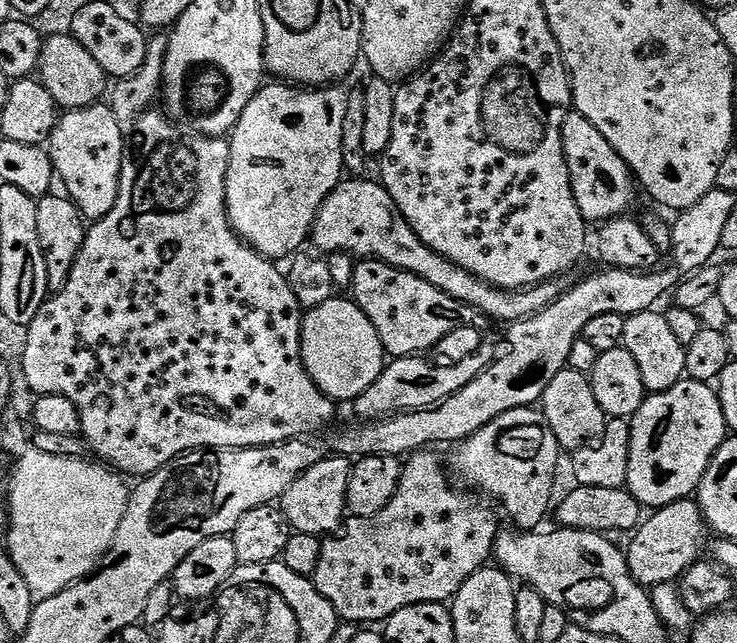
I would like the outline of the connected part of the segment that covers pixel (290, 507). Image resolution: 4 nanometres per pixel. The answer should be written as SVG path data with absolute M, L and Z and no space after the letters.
M336 456L333 460L332 457L325 458L322 462L310 466L310 470L298 477L290 490L286 490L282 497L282 510L293 532L328 538L341 531L348 511L346 490L352 473L352 464L347 460L349 457L344 456Z

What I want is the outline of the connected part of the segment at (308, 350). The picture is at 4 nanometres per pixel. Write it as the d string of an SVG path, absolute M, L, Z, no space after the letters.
M333 298L307 309L300 322L300 360L310 378L333 402L357 400L382 374L386 353L378 330L355 300Z

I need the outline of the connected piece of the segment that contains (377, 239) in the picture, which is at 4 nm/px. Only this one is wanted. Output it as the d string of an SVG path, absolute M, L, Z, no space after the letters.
M344 178L338 187L322 202L312 227L311 243L321 248L321 253L348 252L353 258L381 260L390 266L409 272L430 286L438 286L442 294L450 294L458 302L470 306L475 312L481 312L489 321L508 320L515 322L525 320L527 316L546 310L555 300L568 291L570 284L567 279L557 278L536 284L532 288L513 290L510 288L495 288L482 278L470 274L470 270L462 270L450 258L442 258L406 222L406 218L398 210L394 198L384 189L384 185L364 178Z

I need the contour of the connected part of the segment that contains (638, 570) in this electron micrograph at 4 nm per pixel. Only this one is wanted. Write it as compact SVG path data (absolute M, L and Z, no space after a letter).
M689 498L686 500L679 500L665 508L657 508L651 513L652 516L643 521L640 527L632 533L633 541L628 552L628 569L632 577L643 584L645 588L652 589L655 584L670 584L679 581L680 577L687 572L691 564L696 563L701 559L703 550L706 548L706 540L704 544L704 532L706 533L706 525L704 516L700 512L700 505L696 503L695 499Z

